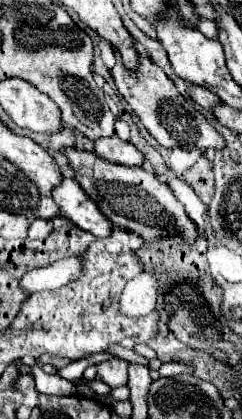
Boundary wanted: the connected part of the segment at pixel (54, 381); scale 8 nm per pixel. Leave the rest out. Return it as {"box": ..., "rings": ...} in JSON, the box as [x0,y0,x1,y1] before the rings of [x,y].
{"box":[32,365,76,395],"rings":[[[38,365],[32,367],[32,373],[36,379],[36,387],[42,393],[50,393],[50,395],[74,395],[76,393],[76,385],[72,385],[72,381],[66,381],[58,375],[48,375]]]}

